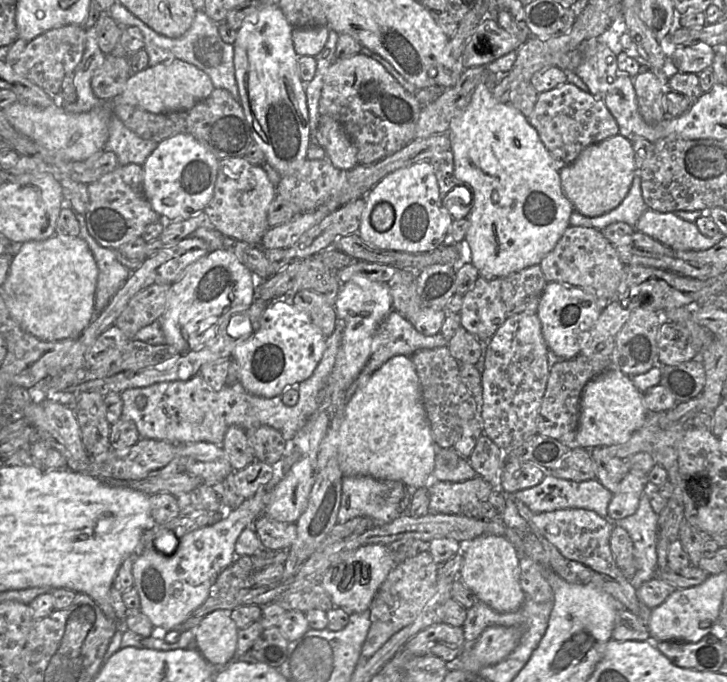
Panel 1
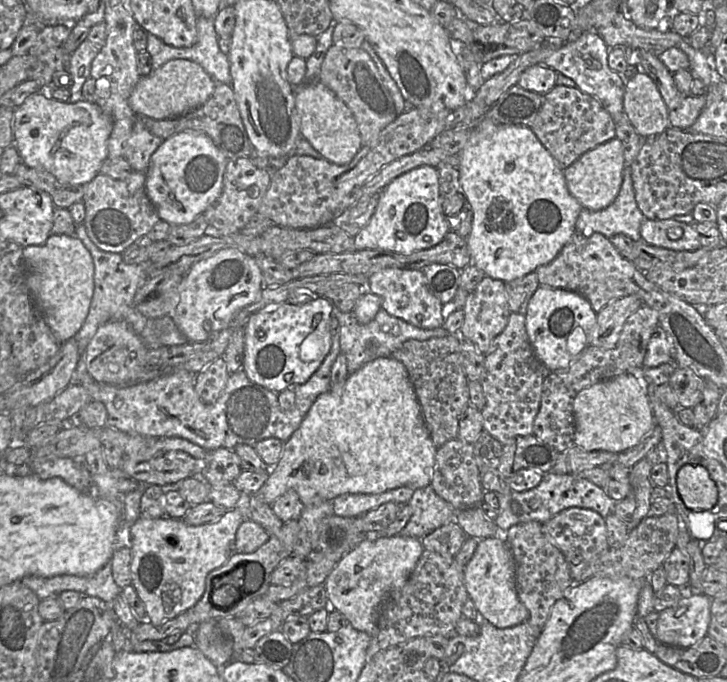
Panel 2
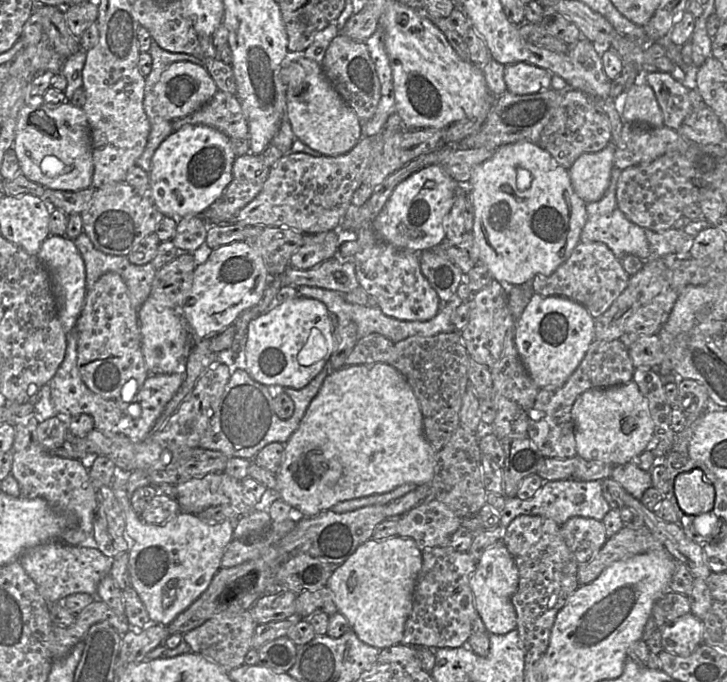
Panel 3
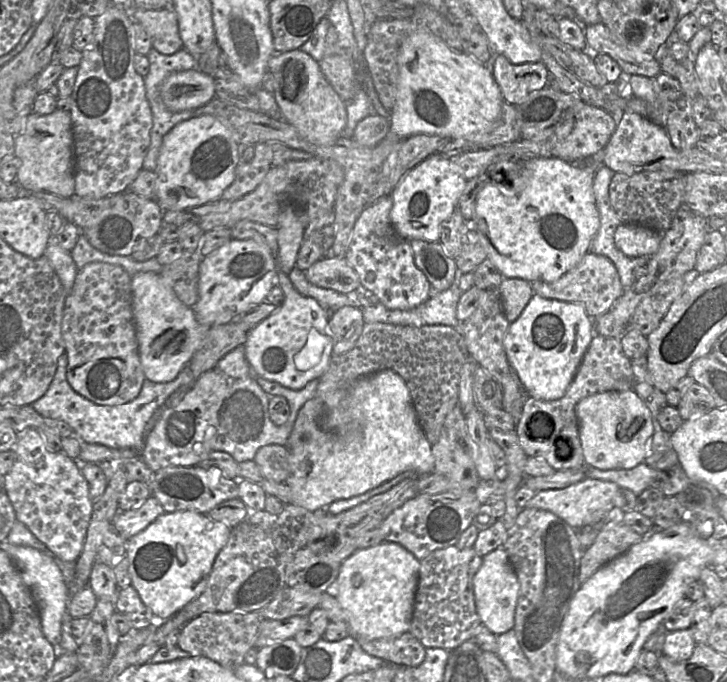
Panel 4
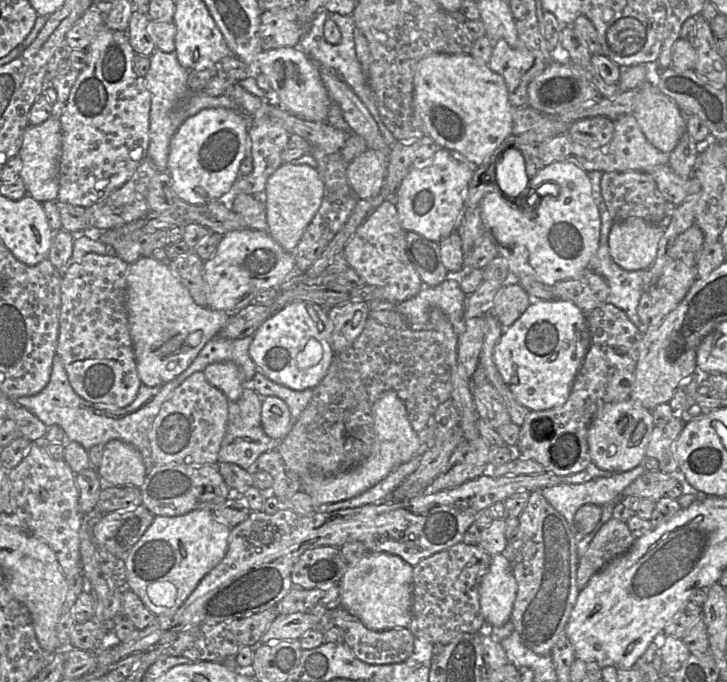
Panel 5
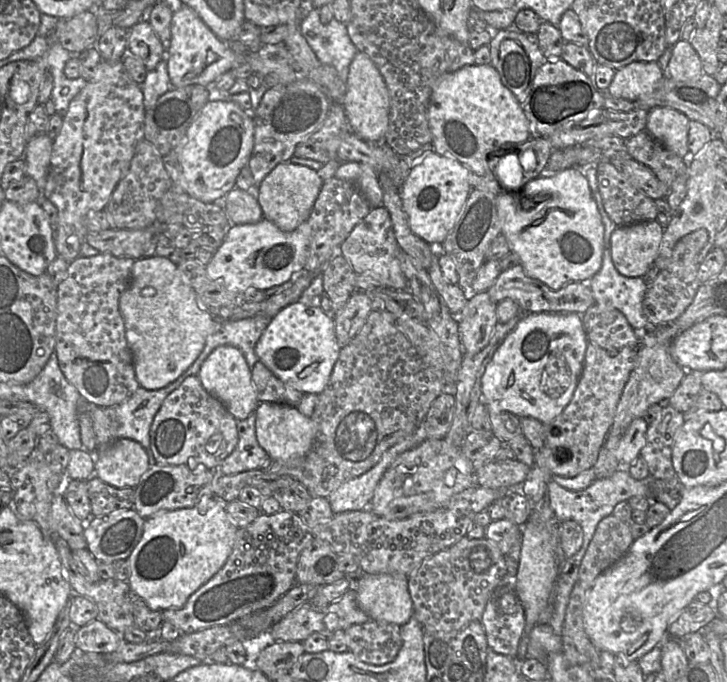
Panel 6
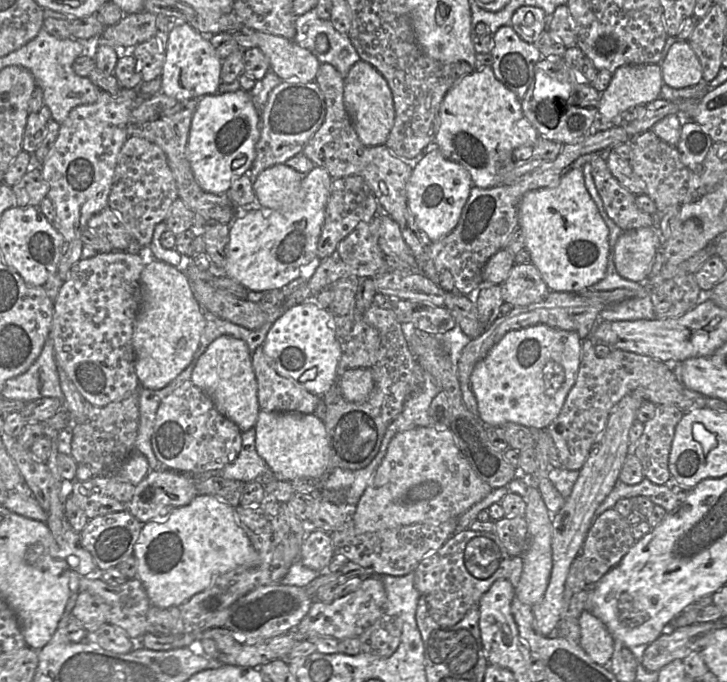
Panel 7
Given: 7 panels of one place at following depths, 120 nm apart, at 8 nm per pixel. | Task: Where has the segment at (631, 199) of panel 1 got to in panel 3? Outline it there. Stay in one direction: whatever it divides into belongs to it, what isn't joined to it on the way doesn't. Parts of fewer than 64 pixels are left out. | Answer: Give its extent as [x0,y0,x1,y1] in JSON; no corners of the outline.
[581,167,652,261]

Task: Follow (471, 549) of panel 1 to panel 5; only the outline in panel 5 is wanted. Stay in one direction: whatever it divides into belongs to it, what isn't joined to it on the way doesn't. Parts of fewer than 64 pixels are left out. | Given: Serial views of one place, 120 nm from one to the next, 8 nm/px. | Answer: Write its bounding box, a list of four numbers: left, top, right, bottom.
[479,553,517,627]

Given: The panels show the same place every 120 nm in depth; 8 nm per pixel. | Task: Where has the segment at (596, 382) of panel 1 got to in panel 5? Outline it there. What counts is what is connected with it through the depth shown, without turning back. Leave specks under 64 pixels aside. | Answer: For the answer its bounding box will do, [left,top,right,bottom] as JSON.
[587,398,653,472]

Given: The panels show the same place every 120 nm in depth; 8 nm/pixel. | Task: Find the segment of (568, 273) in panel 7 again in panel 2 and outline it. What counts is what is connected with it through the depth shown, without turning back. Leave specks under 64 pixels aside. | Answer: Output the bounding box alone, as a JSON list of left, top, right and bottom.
[458,118,583,283]

